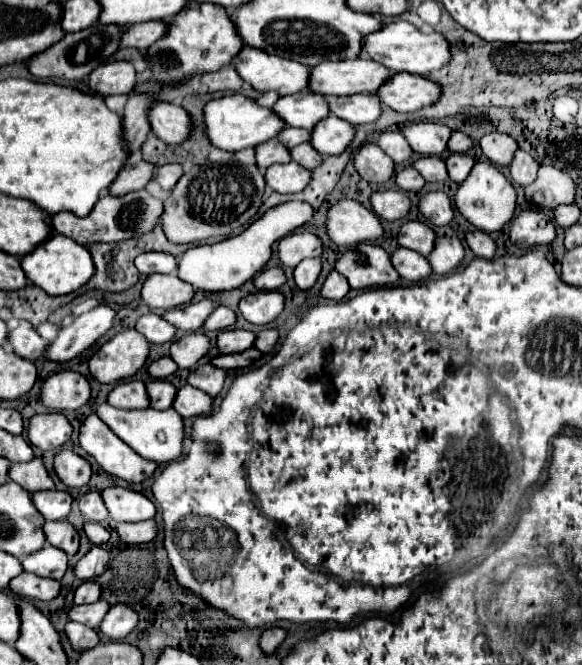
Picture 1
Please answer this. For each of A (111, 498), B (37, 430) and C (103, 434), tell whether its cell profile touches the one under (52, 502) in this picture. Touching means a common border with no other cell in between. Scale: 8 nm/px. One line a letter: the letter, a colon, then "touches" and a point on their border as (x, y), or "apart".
A: apart
B: apart
C: apart

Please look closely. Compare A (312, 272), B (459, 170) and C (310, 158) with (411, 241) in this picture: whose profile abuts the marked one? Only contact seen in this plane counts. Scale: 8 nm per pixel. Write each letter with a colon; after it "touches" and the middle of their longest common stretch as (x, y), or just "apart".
A: apart
B: apart
C: apart

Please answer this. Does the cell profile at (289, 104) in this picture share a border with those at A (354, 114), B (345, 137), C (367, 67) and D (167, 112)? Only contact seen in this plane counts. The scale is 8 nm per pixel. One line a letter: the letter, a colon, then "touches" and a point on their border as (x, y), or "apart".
A: touches (328, 104)
B: touches (318, 122)
C: touches (318, 93)
D: apart

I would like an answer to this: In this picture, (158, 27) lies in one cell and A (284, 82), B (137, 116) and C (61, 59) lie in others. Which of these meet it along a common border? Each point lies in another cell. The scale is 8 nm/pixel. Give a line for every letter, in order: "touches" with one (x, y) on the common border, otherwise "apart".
A: apart
B: apart
C: touches (121, 37)

